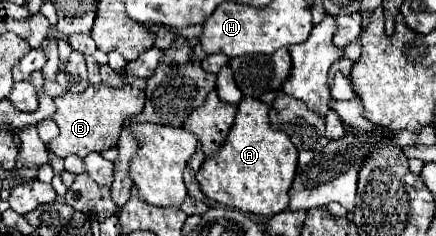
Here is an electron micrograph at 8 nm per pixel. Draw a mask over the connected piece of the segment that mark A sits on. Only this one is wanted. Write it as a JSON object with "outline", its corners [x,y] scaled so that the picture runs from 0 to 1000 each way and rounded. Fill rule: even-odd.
{"outline":[[[560,411],[550,428],[546,487],[509,623],[491,657],[472,665],[459,725],[450,733],[459,809],[477,843],[528,886],[606,919],[647,903],[661,877],[661,792],[670,784],[679,733],[683,631],[647,547],[633,555],[619,538],[615,479],[619,453],[592,419]]]}

